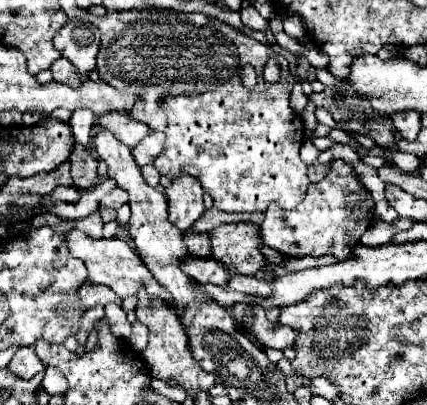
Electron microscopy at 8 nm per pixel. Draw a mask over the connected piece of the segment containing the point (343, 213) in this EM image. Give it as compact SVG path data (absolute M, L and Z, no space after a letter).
M336 160L320 184L310 184L304 200L294 210L282 210L272 204L266 210L266 218L262 222L264 244L292 258L302 256L336 256L338 260L348 258L348 246L360 244L360 236L366 232L368 222L352 222L348 210L344 208L346 192L364 194L364 186L356 180L354 170L344 160Z

